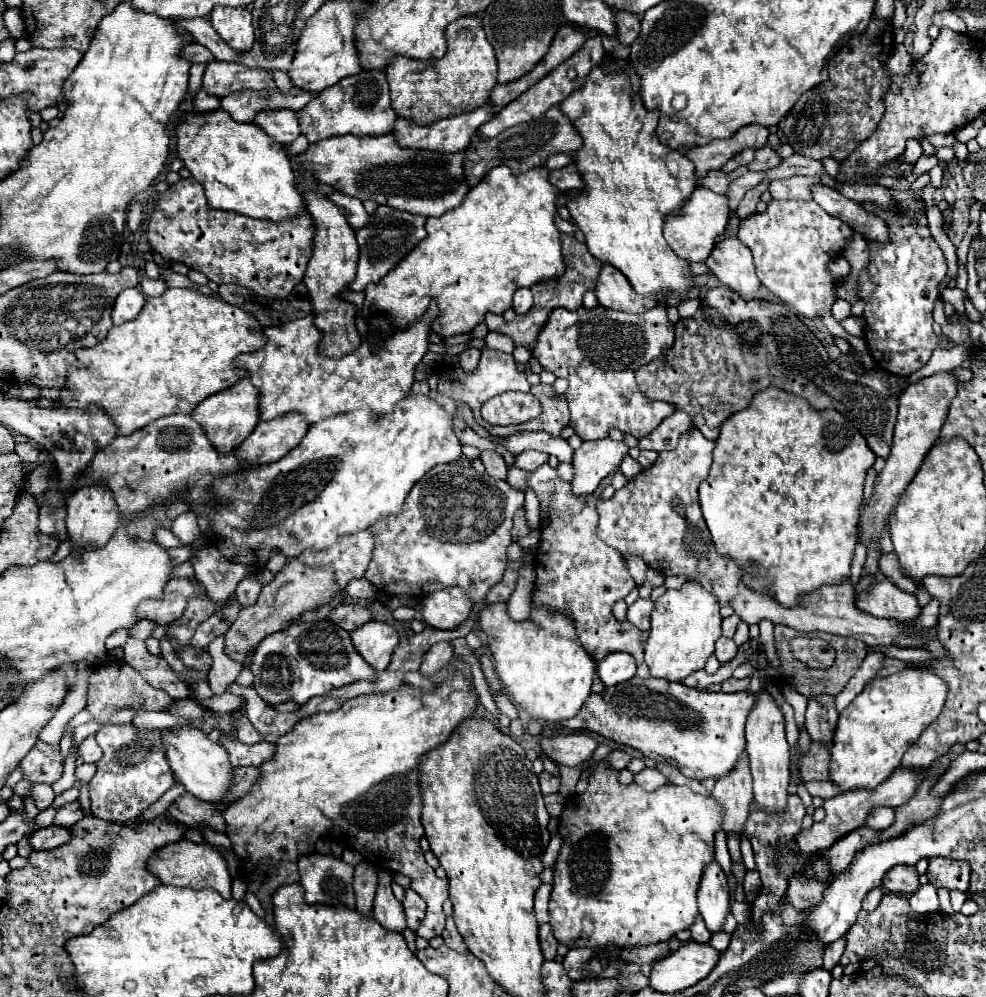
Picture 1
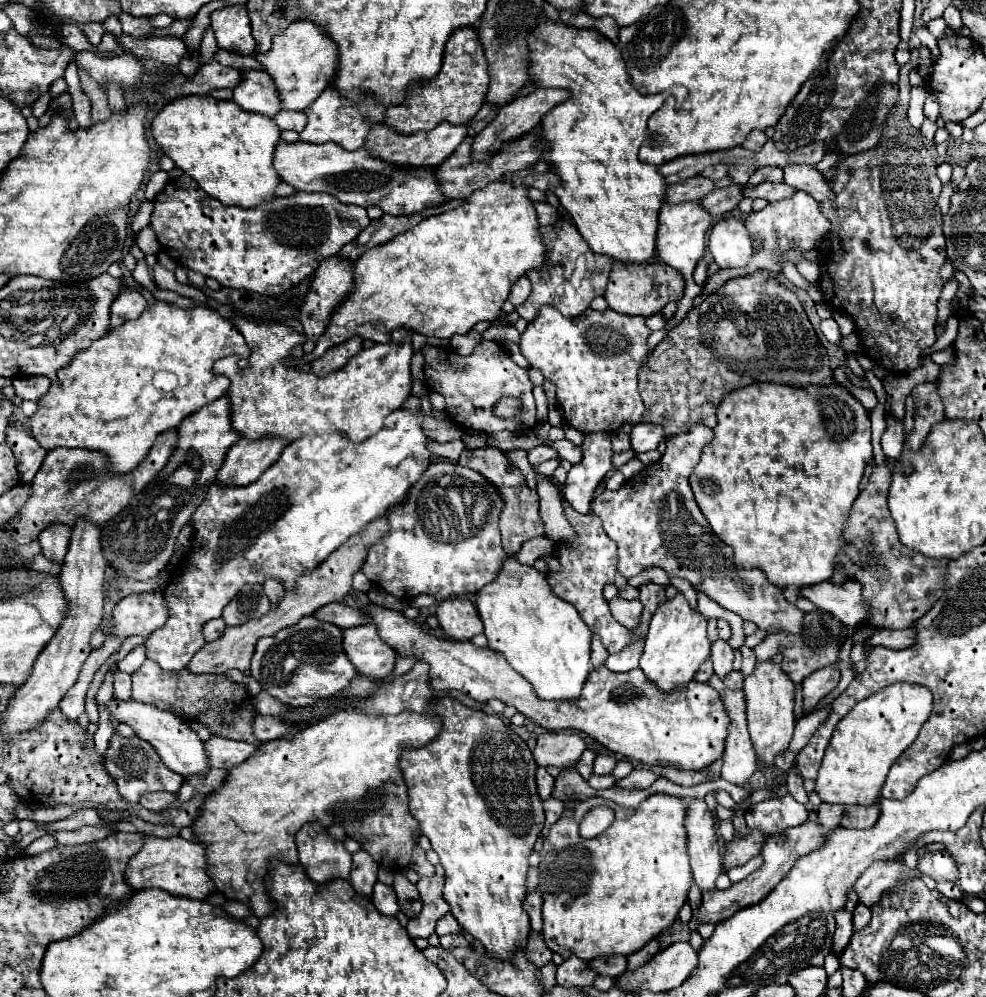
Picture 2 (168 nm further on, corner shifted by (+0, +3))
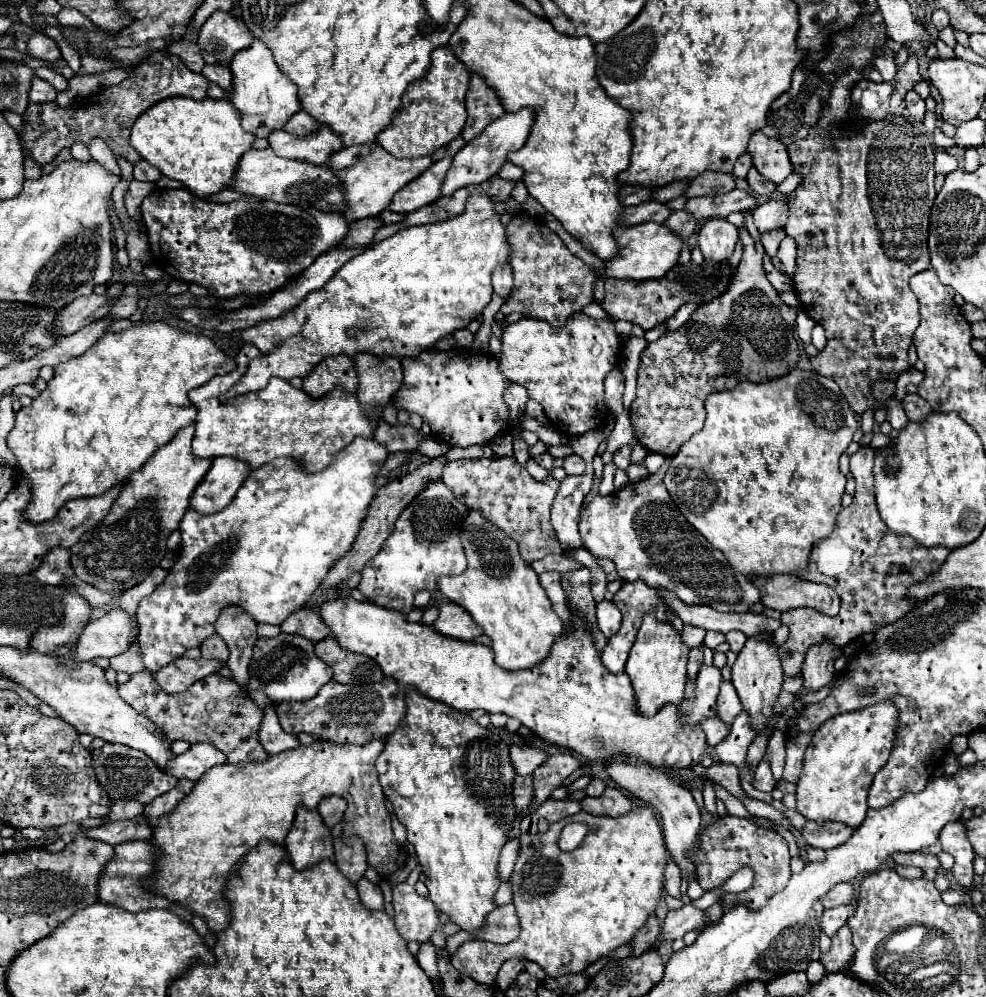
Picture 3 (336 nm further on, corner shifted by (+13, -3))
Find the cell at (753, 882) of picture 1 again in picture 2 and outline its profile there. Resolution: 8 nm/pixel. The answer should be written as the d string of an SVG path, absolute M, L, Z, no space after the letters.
M822 802L820 804L820 810L818 810L818 818L814 822L804 822L796 828L788 828L784 830L782 834L776 834L776 836L770 836L762 848L762 858L764 858L764 866L758 868L756 872L752 872L748 878L744 878L742 882L738 884L732 884L730 888L726 890L714 890L714 892L702 892L702 904L696 912L696 918L698 922L710 922L710 924L720 924L724 922L726 918L734 916L734 912L746 908L746 906L752 906L752 904L758 904L764 896L768 896L770 890L774 890L774 886L790 872L790 868L794 866L794 862L812 852L812 850L818 850L822 844L824 844L824 834L838 828L838 820L842 818L842 812L844 812L844 806L840 804L826 804Z

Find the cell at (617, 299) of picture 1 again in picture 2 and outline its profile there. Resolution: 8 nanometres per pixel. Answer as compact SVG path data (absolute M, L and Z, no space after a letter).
M614 262L614 268L610 272L610 282L608 282L608 288L604 294L604 298L612 310L630 314L630 316L644 316L644 318L658 314L668 302L678 302L682 296L684 296L682 274L662 262L632 264L630 270L622 262Z

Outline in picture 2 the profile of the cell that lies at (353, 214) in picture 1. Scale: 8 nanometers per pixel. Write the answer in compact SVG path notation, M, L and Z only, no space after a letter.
M182 176L164 186L164 190L154 198L154 212L150 226L162 250L174 258L184 268L198 270L200 274L218 280L226 288L250 290L262 296L280 296L286 290L298 286L306 276L316 272L318 264L326 256L340 252L344 244L354 240L370 224L366 208L354 204L342 204L328 194L314 192L294 192L284 198L270 200L268 204L258 204L258 208L238 208L226 206L210 198L190 176Z

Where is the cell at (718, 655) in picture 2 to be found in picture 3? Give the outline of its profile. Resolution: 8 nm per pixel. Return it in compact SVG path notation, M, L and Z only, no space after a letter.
M701 666L699 676L697 676L697 692L693 700L683 700L681 702L681 714L683 720L693 724L693 722L701 722L707 716L715 716L713 714L713 706L719 694L719 684L721 684L721 670L715 666Z

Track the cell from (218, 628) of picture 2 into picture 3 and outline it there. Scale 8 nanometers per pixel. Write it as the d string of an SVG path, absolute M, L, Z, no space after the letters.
M213 634L213 636L205 638L201 644L203 644L201 646L201 656L203 658L217 658L221 662L227 660L229 652L227 652L227 646L225 646L225 642L223 642L223 638L219 634Z

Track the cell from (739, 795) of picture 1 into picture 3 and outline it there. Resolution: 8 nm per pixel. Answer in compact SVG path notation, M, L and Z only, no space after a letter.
M723 682L717 698L717 718L727 726L731 726L733 720L739 716L739 712L741 712L741 702L737 698L737 692L733 690L733 684Z

